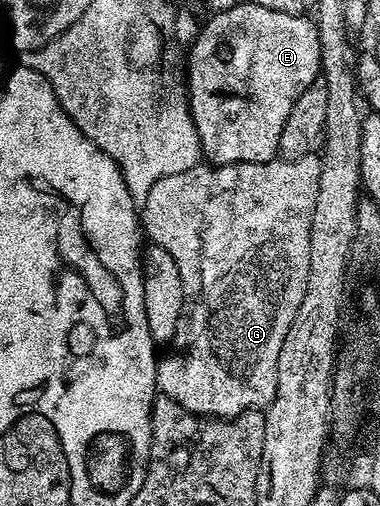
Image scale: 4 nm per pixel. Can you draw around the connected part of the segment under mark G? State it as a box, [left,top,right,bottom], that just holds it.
[141,154,321,420]

